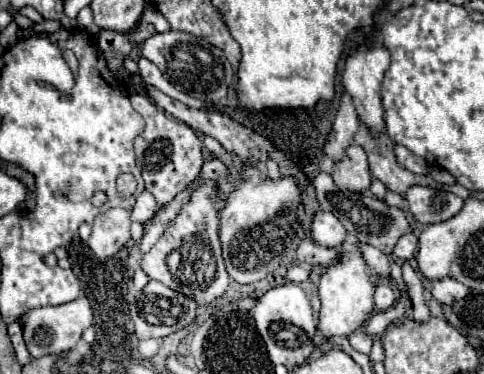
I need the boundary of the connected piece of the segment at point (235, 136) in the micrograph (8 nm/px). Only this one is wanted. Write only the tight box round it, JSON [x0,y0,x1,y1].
[146,86,296,174]

